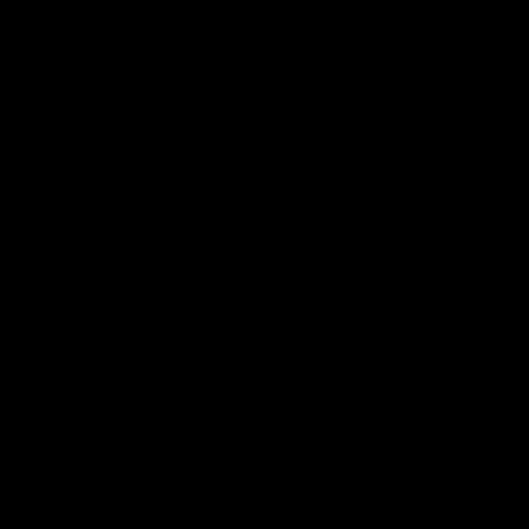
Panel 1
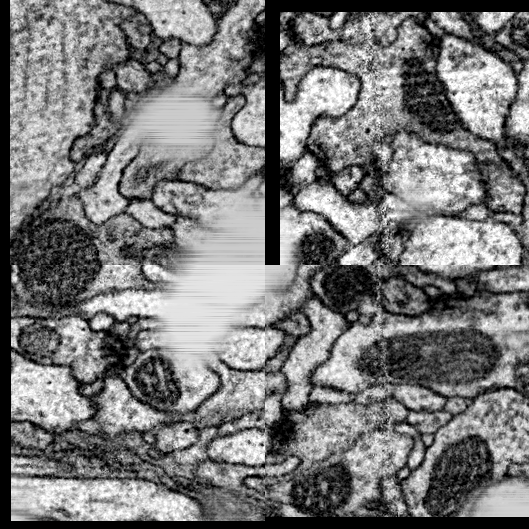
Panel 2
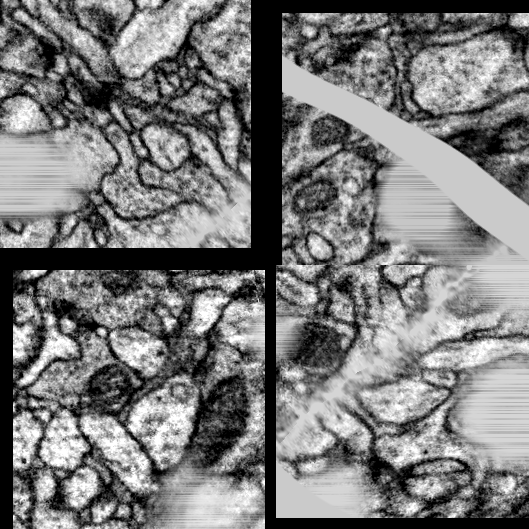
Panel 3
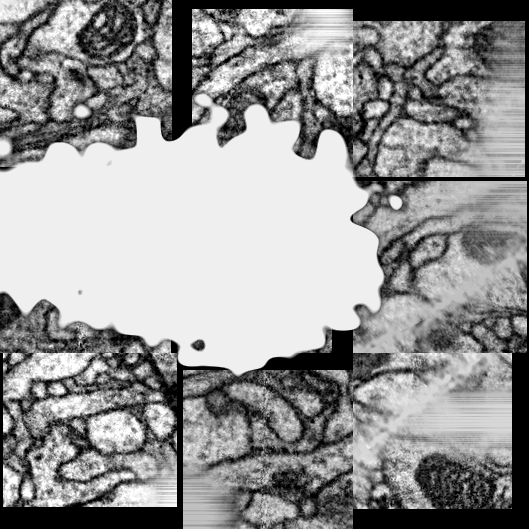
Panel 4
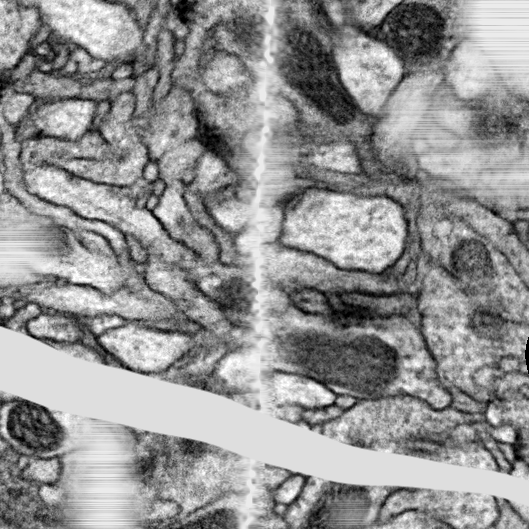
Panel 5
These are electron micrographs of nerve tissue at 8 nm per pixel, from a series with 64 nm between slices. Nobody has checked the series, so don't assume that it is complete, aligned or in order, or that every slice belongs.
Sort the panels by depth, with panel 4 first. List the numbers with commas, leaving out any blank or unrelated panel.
4, 5, 3, 2

